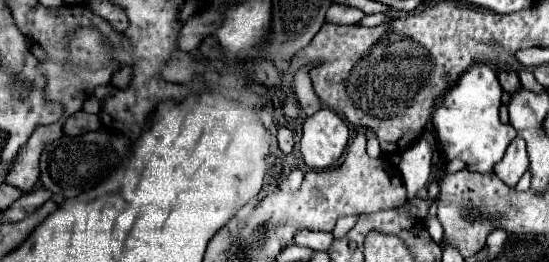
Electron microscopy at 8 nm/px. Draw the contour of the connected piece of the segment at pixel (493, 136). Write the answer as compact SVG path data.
M476 63L472 65L456 83L454 87L450 87L444 97L440 99L440 103L434 107L434 113L432 113L432 131L436 133L436 141L438 141L438 147L440 147L440 153L446 157L446 169L450 167L450 163L454 159L462 161L464 167L468 171L476 171L476 173L492 173L494 171L494 165L502 161L504 157L504 151L508 147L508 143L516 137L516 129L510 125L510 123L502 123L500 117L498 117L498 109L502 105L500 101L502 97L502 87L498 83L498 77L496 77L496 71L488 65L488 63Z

